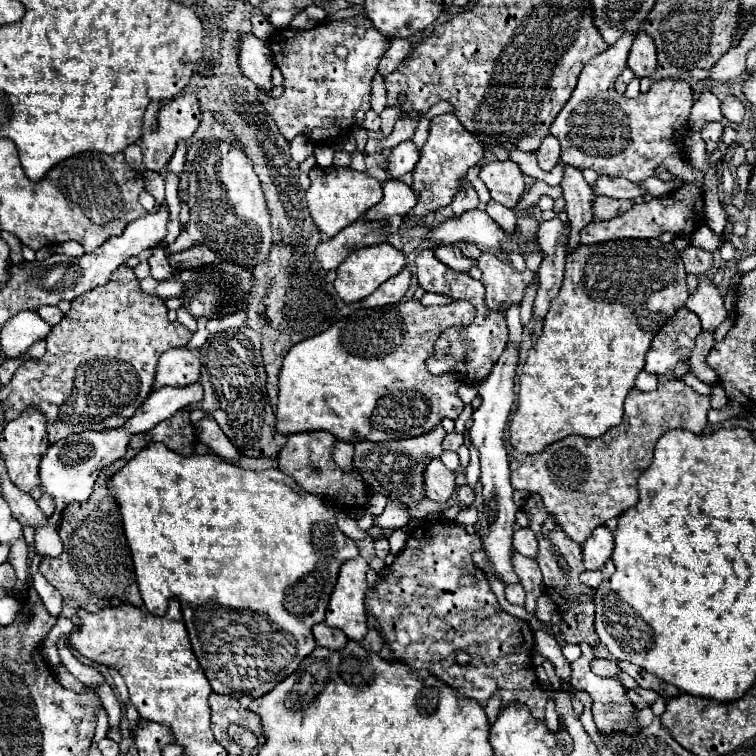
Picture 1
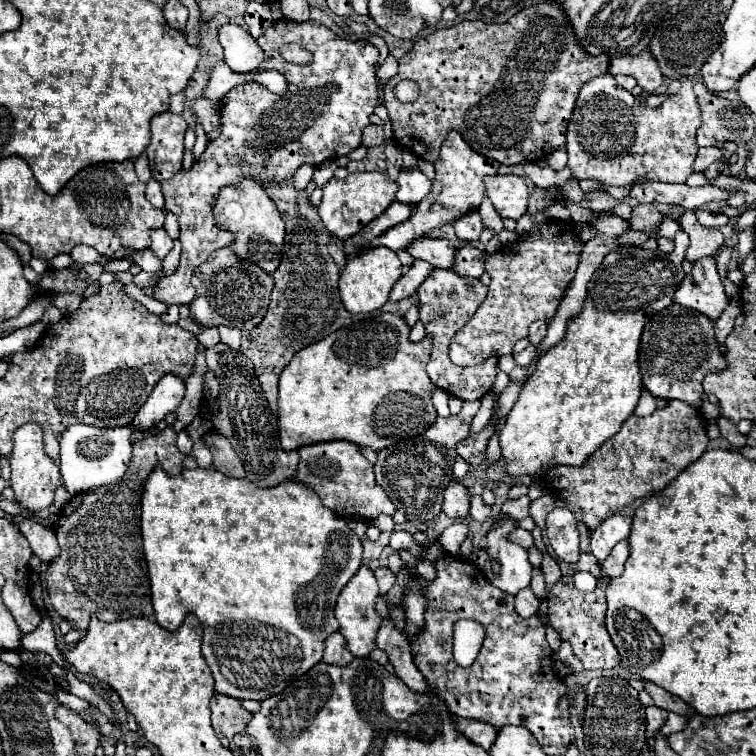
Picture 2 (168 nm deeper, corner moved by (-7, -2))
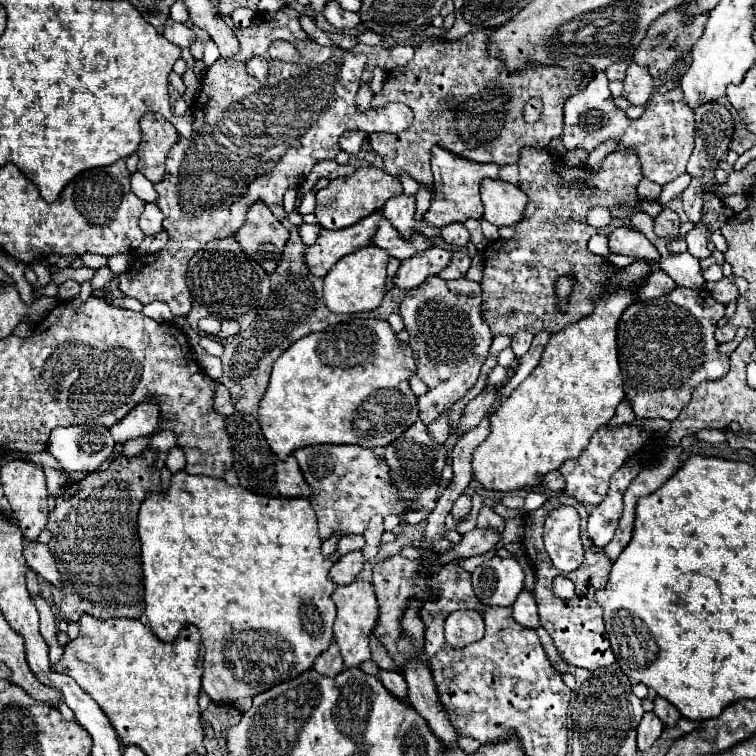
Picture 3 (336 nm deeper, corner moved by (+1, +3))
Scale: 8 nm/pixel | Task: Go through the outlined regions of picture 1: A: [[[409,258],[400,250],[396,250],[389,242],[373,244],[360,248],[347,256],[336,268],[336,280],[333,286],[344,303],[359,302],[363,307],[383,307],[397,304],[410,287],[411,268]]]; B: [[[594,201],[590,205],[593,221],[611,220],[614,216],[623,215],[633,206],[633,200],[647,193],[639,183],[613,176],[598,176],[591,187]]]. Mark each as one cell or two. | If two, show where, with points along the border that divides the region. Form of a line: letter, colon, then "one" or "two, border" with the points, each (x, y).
A: two, border (408, 266), (405, 266), (386, 279), (370, 294), (358, 301)
B: two, border (595, 195), (607, 195), (609, 197), (629, 198), (632, 200)

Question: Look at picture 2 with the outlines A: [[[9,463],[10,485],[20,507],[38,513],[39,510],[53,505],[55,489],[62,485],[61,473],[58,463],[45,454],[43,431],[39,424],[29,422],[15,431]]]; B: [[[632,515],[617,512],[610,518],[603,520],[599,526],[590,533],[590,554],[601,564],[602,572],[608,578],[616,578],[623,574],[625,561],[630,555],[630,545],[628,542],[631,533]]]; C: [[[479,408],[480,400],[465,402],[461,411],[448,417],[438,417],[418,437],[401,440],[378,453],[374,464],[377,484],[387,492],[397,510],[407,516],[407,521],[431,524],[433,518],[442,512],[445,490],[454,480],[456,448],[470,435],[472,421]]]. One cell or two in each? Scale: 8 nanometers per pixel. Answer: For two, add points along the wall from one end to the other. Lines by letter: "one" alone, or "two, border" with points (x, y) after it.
A: one
B: two, border (627, 539), (619, 541), (604, 559), (599, 562)
C: one

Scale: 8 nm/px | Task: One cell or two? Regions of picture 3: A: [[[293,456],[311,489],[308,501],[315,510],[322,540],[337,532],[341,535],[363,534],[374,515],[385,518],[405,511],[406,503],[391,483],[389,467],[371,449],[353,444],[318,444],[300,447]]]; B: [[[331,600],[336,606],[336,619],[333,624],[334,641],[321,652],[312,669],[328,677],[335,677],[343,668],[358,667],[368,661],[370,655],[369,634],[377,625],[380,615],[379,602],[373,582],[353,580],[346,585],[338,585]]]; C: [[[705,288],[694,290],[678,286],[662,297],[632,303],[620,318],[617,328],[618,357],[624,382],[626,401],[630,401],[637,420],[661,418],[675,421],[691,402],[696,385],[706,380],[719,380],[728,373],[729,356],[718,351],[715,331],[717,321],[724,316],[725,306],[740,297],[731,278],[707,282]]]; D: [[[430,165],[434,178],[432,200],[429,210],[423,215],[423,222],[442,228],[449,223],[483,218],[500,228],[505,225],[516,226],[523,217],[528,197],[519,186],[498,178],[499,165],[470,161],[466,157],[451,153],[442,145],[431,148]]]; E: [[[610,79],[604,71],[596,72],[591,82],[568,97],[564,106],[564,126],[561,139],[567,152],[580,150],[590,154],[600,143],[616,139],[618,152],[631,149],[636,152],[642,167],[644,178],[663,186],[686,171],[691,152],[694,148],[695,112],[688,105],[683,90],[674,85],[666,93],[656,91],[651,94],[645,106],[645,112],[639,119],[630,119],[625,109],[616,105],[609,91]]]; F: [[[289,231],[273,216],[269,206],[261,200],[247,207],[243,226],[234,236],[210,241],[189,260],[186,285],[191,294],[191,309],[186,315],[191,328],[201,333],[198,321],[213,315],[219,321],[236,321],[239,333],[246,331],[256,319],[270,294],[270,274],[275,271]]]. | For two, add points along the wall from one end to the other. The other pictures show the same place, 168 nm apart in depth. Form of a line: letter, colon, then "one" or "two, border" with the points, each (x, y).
A: one
B: two, border (334, 640), (339, 649), (344, 667)
C: two, border (705, 287), (714, 298), (724, 306)
D: two, border (497, 178), (486, 177), (479, 184), (483, 217)
E: one
F: two, border (234, 235), (240, 248), (269, 274)

